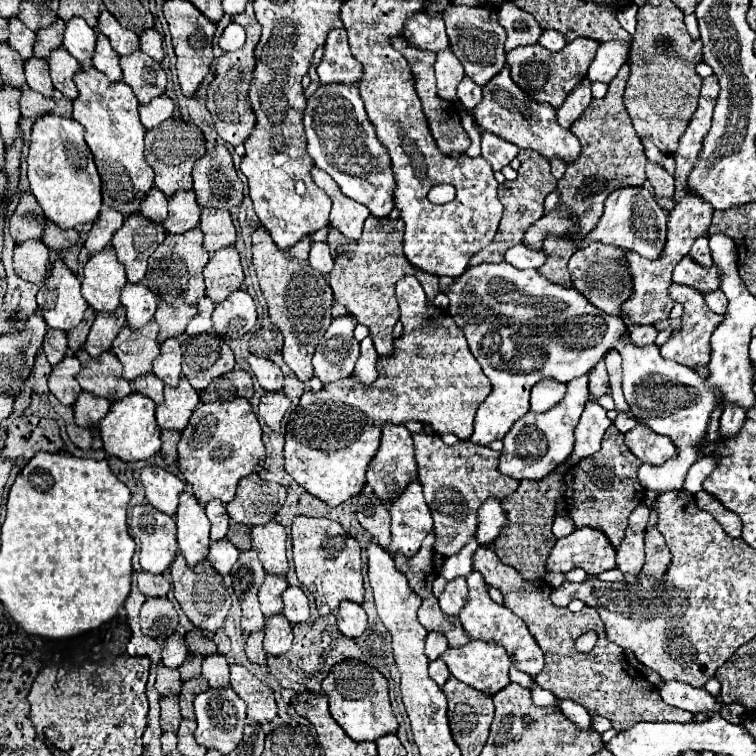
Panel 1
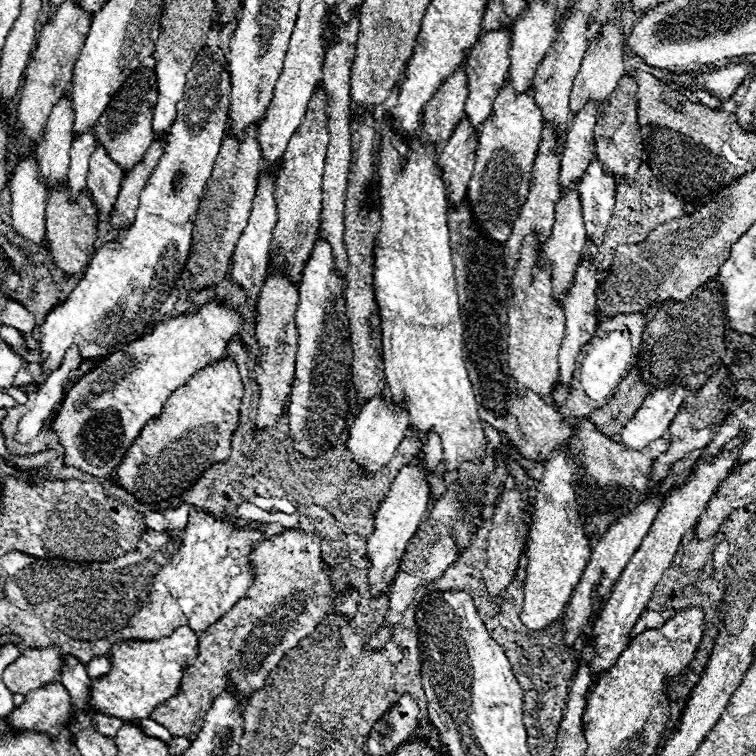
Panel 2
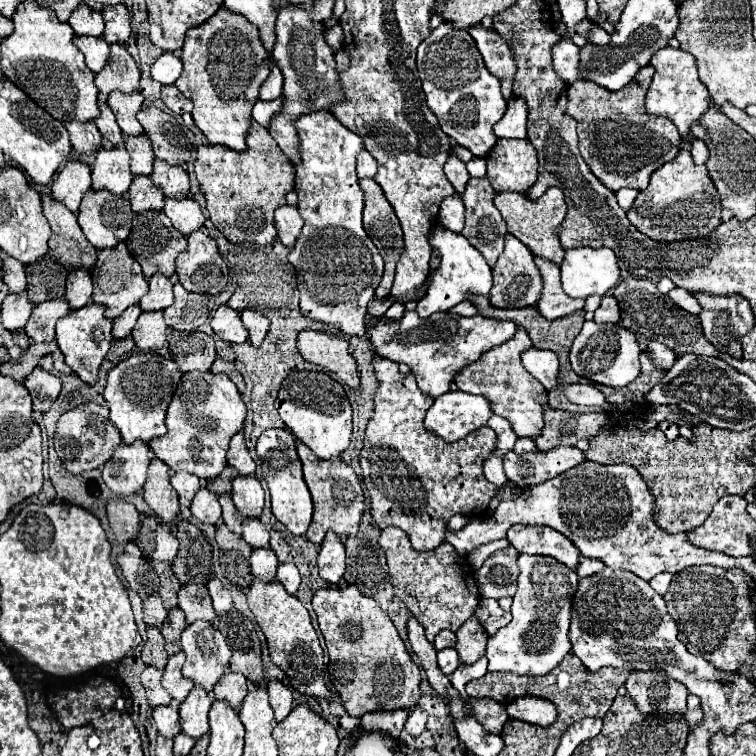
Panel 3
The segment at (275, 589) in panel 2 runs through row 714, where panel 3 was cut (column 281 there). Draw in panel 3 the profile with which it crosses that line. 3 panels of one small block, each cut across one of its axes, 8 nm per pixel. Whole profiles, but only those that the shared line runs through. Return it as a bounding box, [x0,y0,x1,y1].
[194,120,294,244]

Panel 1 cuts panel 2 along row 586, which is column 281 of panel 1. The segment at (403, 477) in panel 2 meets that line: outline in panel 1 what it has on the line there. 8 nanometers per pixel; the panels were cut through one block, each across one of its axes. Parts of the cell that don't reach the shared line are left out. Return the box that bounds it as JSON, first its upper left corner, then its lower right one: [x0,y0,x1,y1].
[248,356,284,392]

